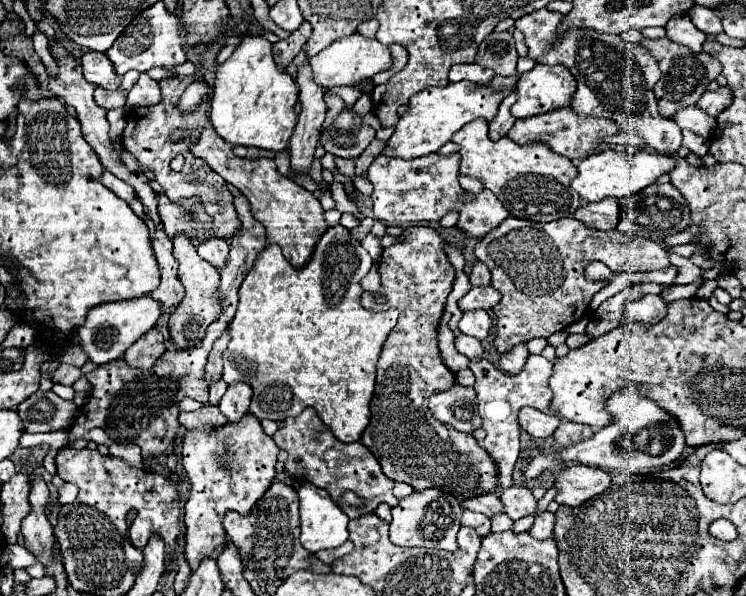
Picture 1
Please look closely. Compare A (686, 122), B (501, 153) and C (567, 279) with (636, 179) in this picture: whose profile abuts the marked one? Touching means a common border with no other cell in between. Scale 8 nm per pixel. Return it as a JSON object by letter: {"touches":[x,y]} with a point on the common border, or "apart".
{"A":"apart","B":{"touches":[571,185]},"C":"apart"}

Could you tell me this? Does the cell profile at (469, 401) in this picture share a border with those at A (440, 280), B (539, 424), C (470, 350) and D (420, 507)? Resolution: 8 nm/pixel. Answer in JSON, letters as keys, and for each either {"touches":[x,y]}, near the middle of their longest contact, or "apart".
{"A":{"touches":[440,420]},"B":"apart","C":"apart","D":"apart"}

